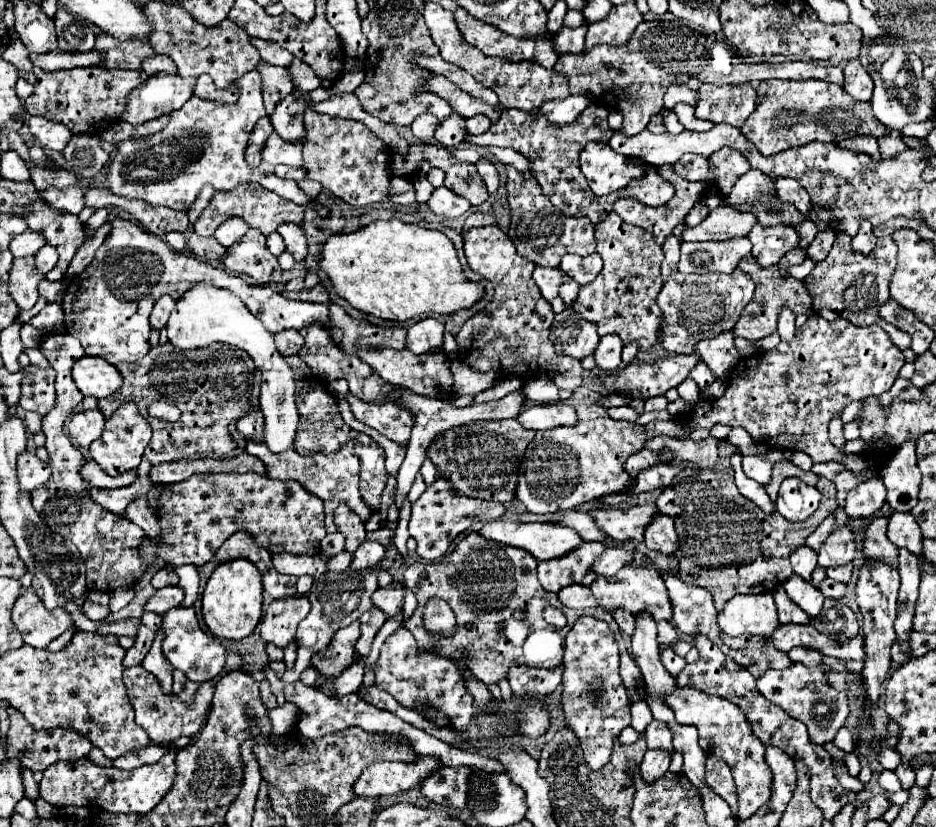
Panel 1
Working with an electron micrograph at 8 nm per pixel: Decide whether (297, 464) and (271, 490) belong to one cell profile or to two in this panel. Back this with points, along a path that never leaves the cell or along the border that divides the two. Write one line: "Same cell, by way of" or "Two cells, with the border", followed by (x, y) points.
Two cells, with the border (266, 475), (269, 476), (271, 479), (281, 481), (298, 481), (307, 491), (309, 491), (309, 493), (312, 493), (314, 496), (319, 497), (323, 504)

